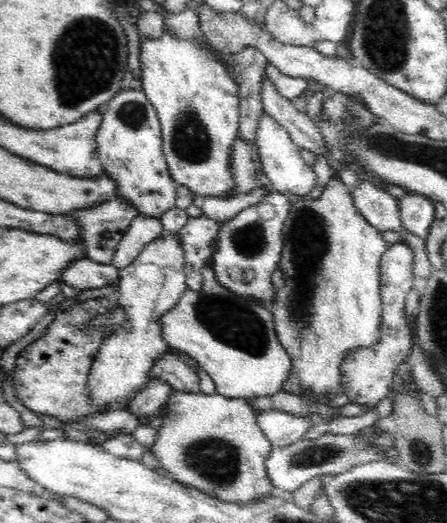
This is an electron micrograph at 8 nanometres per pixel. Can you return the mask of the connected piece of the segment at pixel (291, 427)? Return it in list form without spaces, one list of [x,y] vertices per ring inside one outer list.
[[[278,410],[260,412],[257,423],[266,438],[276,447],[286,447],[301,441],[314,424],[311,420]]]

